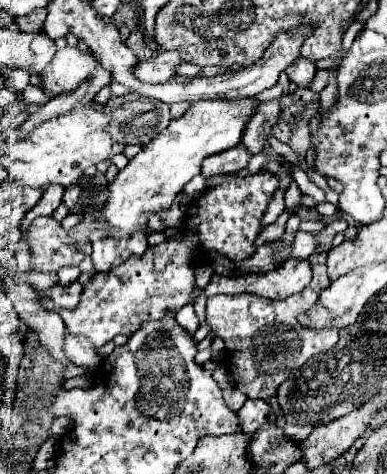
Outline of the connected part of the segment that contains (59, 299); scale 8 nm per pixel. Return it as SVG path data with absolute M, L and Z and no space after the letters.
M75 281L68 287L57 284L50 287L50 299L52 299L58 307L72 309L72 307L78 305L78 299L80 299L82 291L83 288L78 281Z

